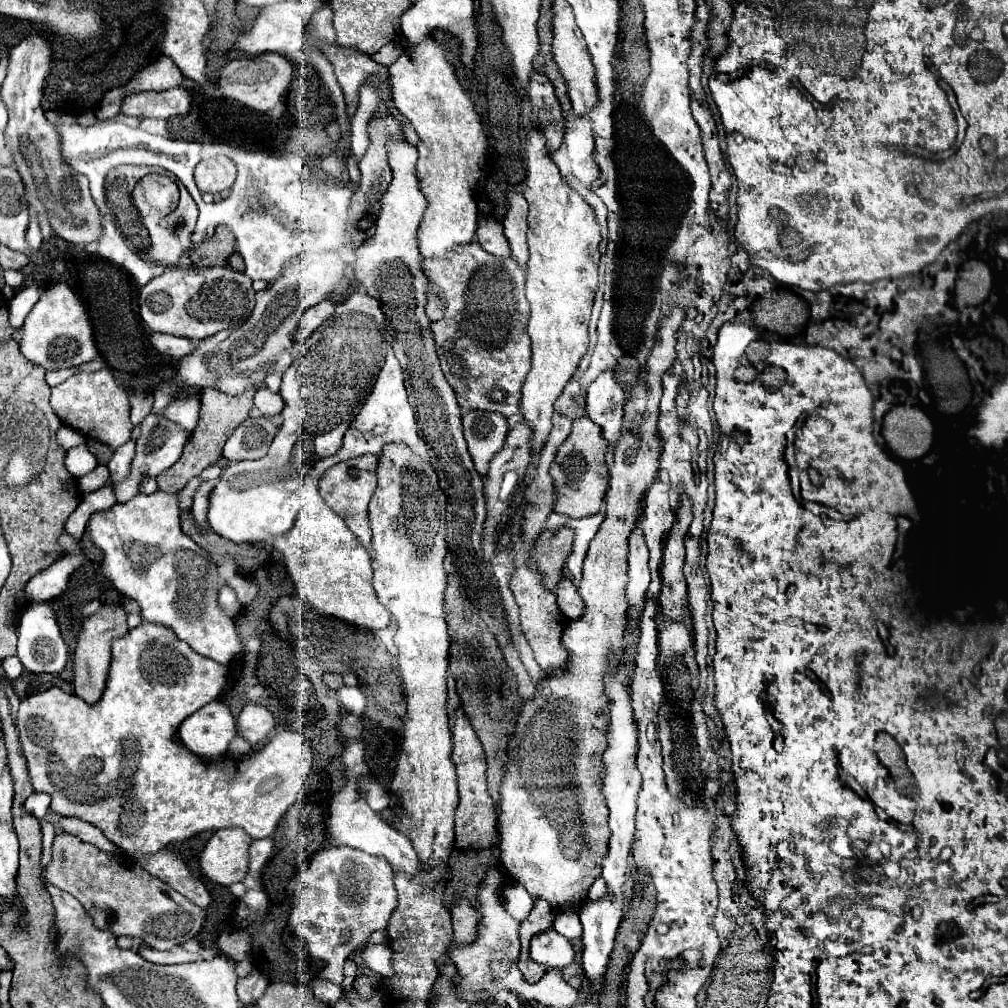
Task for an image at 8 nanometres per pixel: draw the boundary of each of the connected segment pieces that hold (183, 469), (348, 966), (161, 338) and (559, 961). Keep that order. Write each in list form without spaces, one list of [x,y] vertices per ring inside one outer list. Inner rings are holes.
[[[204,389],[198,427],[190,435],[180,461],[176,461],[176,465],[172,465],[172,469],[166,469],[164,473],[160,473],[160,477],[156,477],[158,489],[166,491],[166,493],[178,493],[192,477],[198,477],[206,467],[216,463],[222,457],[222,447],[228,439],[228,433],[248,417],[248,411],[252,409],[252,397],[254,397],[254,391],[248,391],[248,393],[244,393],[244,397],[240,397],[240,401],[232,401],[232,397],[228,397],[216,389]]]
[[[348,957],[348,961],[344,963],[344,975],[346,975],[346,979],[344,979],[344,987],[346,987],[346,989],[352,987],[352,983],[354,983],[354,979],[356,979],[356,971],[358,971],[356,963],[352,961],[352,957]]]
[[[154,333],[150,337],[150,343],[154,345],[154,349],[158,353],[164,353],[164,355],[170,355],[170,357],[186,357],[194,351],[194,343],[190,339],[184,339],[184,337],[174,337],[174,335],[160,335],[160,333]]]
[[[554,929],[532,937],[530,957],[546,967],[566,967],[574,961],[572,943]]]

